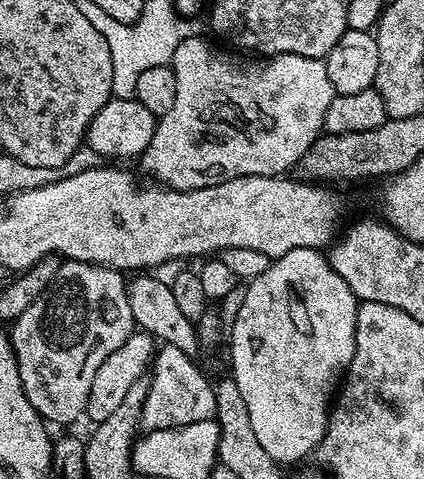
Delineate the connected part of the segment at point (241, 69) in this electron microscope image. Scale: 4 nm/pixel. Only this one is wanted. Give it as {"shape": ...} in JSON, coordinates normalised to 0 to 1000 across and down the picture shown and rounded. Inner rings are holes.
{"shape":[[[469,71],[439,77],[410,106],[401,140],[415,150],[420,198],[410,203],[410,221],[401,221],[401,230],[392,230],[392,238],[375,244],[363,288],[354,288],[354,305],[344,305],[337,326],[328,328],[325,334],[325,342],[333,342],[344,357],[361,359],[377,374],[370,378],[436,401],[439,397],[467,397],[486,388],[505,388],[573,367],[670,367],[677,361],[677,351],[696,353],[705,344],[708,332],[722,322],[722,313],[731,313],[736,299],[764,276],[769,230],[778,230],[778,213],[795,196],[778,171],[778,154],[769,146],[762,123],[743,125],[712,113],[656,113],[630,121],[578,121],[554,106],[547,109],[526,109],[524,102],[507,100],[495,86],[479,84]]]}

